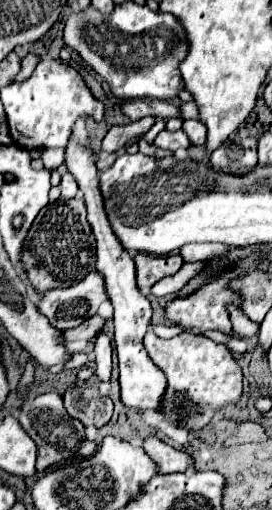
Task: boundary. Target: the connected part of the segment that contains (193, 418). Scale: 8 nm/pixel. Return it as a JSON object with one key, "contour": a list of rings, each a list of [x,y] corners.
{"contour":[[[151,329],[147,331],[143,345],[153,363],[167,377],[167,391],[161,403],[161,411],[167,419],[181,423],[185,429],[203,429],[221,407],[237,403],[241,399],[243,373],[225,345],[193,333],[181,333],[171,339],[161,339]]]}

